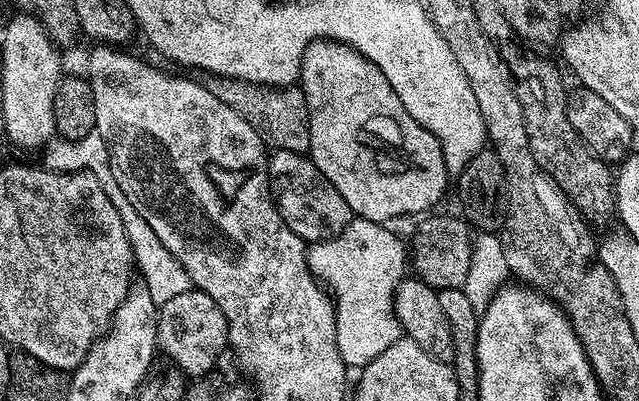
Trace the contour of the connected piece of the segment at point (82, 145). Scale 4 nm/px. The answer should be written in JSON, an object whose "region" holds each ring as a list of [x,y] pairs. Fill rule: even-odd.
{"region":[[[97,131],[75,141],[67,141],[64,137],[55,136],[45,142],[45,149],[45,168],[57,173],[75,173],[84,169],[94,173],[96,179],[100,179],[100,187],[104,187],[104,195],[108,195],[108,199],[112,199],[116,211],[120,211],[120,219],[124,223],[130,246],[134,252],[134,263],[140,274],[140,281],[142,277],[141,284],[148,291],[148,295],[152,295],[152,303],[161,307],[164,303],[176,299],[176,295],[184,295],[190,290],[192,286],[188,271],[184,271],[184,267],[180,267],[176,255],[172,255],[172,251],[168,251],[168,247],[164,247],[164,243],[160,243],[156,231],[152,231],[152,227],[148,227],[146,220],[140,219],[136,207],[132,207],[132,203],[128,203],[128,195],[124,195],[124,191],[120,191],[120,183],[116,183],[116,179],[112,175],[110,152],[106,146],[106,140]]]}

